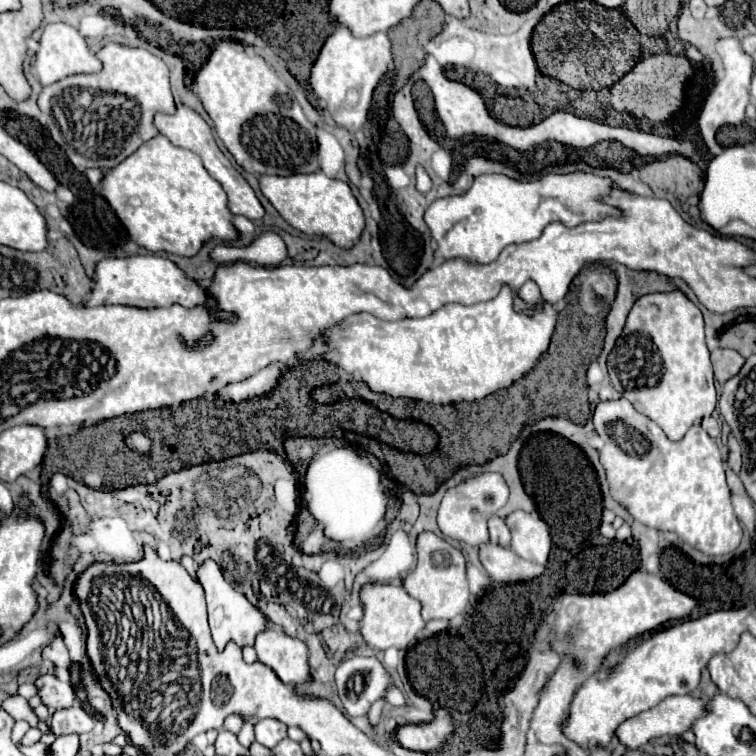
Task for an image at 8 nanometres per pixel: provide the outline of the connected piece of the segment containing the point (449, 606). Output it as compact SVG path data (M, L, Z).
M422 532L418 536L416 548L418 548L418 564L402 580L402 586L412 598L420 600L424 620L434 620L434 618L452 620L454 616L462 614L468 608L468 598L470 598L466 568L464 568L466 562L462 552L432 532Z

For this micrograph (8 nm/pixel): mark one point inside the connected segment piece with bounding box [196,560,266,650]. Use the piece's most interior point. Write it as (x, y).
(232, 617)

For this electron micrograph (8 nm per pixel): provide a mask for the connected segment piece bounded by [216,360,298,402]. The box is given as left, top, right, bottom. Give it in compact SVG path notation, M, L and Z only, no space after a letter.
M298 360L286 364L286 366L278 366L278 364L272 364L264 370L260 370L258 374L254 374L252 378L240 382L240 384L230 384L226 386L222 392L218 392L216 396L220 396L222 400L232 400L232 402L240 402L240 400L246 400L246 398L254 398L254 396L262 396L262 394L268 394L282 372L286 372L288 368L296 366Z

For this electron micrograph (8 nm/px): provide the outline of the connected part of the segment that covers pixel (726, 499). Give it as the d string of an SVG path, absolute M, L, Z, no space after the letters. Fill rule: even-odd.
M626 398L598 402L592 422L598 436L604 440L604 448L600 450L600 462L606 470L610 492L614 500L622 504L638 522L652 526L656 530L674 532L704 554L726 554L740 544L742 528L730 502L730 490L724 476L723 454L720 455L720 450L714 442L714 439L721 442L721 423L718 438L708 436L701 423L700 426L692 426L682 440L672 442L660 426L656 426L644 414L636 412Z

